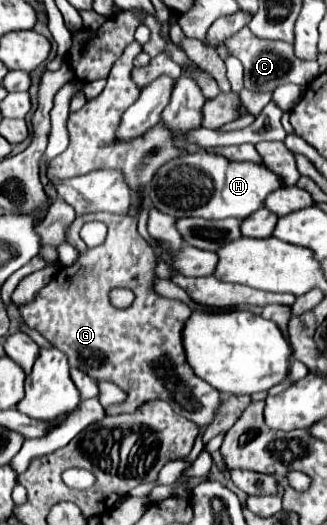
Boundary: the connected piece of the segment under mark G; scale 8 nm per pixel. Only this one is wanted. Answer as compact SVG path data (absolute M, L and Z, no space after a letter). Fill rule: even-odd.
M84 214L72 222L66 242L78 250L76 262L58 270L32 302L18 308L22 320L62 350L70 366L80 368L96 382L108 380L120 386L128 394L132 406L150 400L166 400L174 412L196 422L200 428L208 426L214 420L220 394L208 382L196 378L186 362L182 328L192 310L180 300L156 294L156 256L138 234L136 220L128 214ZM90 220L100 220L108 226L106 242L96 248L86 248L78 234L82 224ZM116 286L130 288L136 294L130 308L112 308L108 292Z

